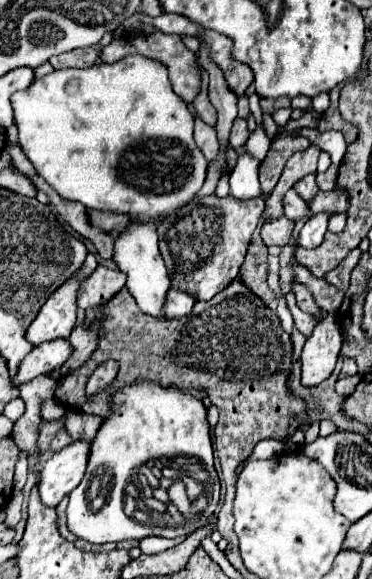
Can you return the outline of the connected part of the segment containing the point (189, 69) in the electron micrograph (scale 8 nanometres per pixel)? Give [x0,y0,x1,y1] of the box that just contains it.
[100,30,200,104]

